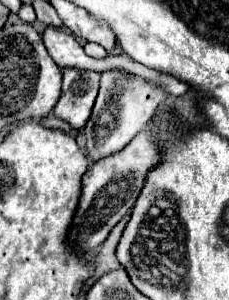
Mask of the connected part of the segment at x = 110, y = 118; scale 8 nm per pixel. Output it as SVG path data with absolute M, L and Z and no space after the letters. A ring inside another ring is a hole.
M105 71L105 75L101 75L101 87L93 113L85 125L87 159L95 163L103 157L119 153L139 131L145 129L145 123L149 123L149 119L153 117L155 107L165 101L167 93L155 83L121 71Z

